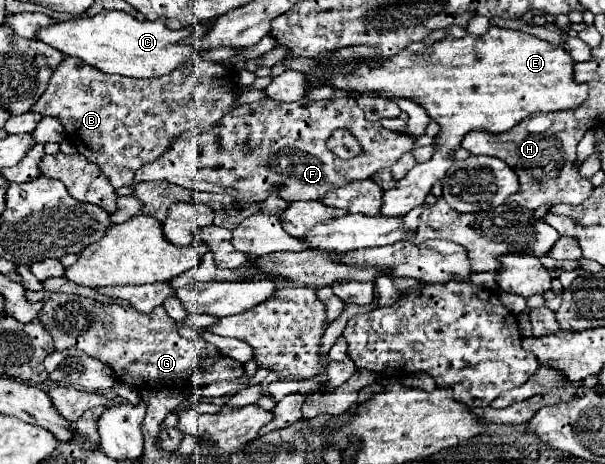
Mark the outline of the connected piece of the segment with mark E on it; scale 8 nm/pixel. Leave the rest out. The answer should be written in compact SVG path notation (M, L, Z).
M491 26L487 34L473 36L467 34L465 38L447 36L445 40L431 46L425 52L409 52L401 50L399 54L377 60L379 66L369 68L369 48L367 46L353 46L343 48L339 52L327 54L325 58L315 58L315 66L305 72L307 88L331 86L333 90L345 90L349 94L373 94L379 98L407 98L419 104L431 120L441 126L441 134L435 138L439 148L459 148L461 140L471 130L487 130L493 134L507 132L521 120L537 112L557 112L557 110L571 110L583 104L587 98L587 84L577 84L573 80L573 58L561 48L551 46L545 40L539 40L527 32L519 30L505 30Z

